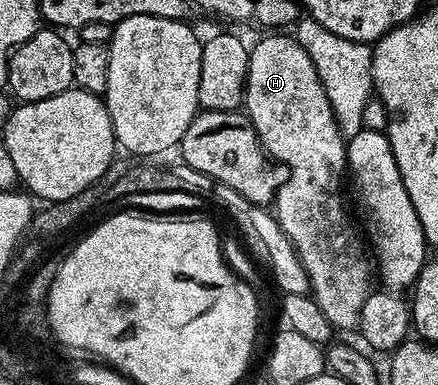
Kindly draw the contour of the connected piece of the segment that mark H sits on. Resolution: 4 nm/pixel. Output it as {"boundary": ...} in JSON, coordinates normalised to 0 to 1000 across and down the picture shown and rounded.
{"boundary":[[[660,86],[610,88],[616,88],[610,99],[568,122],[557,294],[589,345],[598,387],[628,423],[644,423],[660,442],[653,473],[626,509],[621,553],[658,623],[667,623],[740,821],[774,860],[806,847],[811,855],[831,779],[849,758],[849,681],[829,610],[822,597],[817,610],[781,517],[781,460],[795,452],[792,361],[772,330],[703,135]]]}

